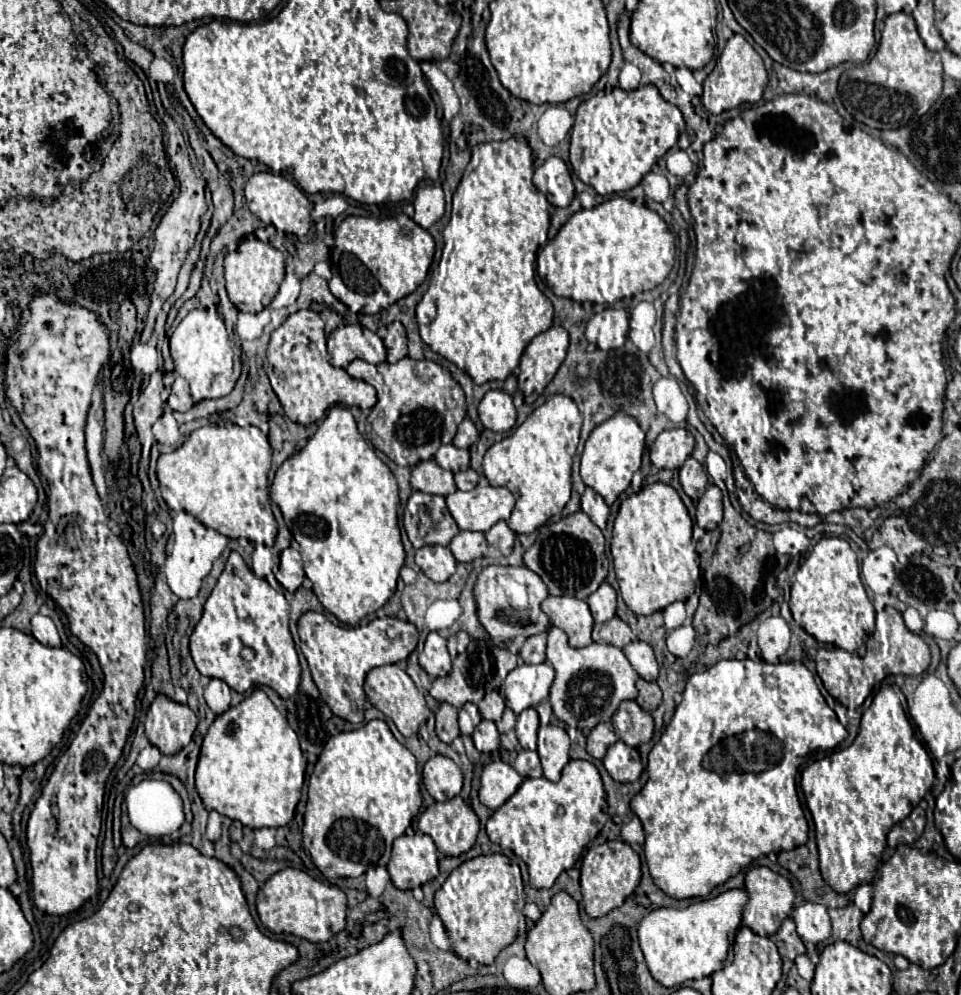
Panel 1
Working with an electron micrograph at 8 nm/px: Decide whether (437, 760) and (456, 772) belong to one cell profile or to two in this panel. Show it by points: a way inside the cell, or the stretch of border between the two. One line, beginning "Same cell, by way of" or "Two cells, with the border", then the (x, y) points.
Same cell, by way of (447, 767)

